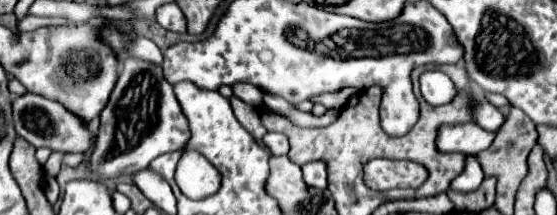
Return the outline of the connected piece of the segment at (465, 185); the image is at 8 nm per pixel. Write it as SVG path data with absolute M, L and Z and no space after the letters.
M467 157L467 165L465 165L463 173L459 177L455 177L449 187L453 191L467 193L467 191L475 191L481 185L481 181L483 181L483 171L481 171L477 157Z

